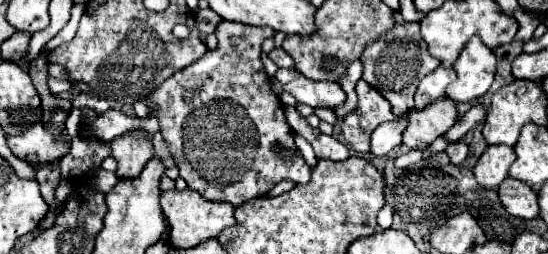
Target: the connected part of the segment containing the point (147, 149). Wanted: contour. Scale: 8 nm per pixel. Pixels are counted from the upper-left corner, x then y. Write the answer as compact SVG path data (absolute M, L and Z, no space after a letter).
M130 131L112 139L110 149L112 157L118 163L118 179L134 179L144 169L144 163L148 163L148 159L154 157L152 135L140 131Z

